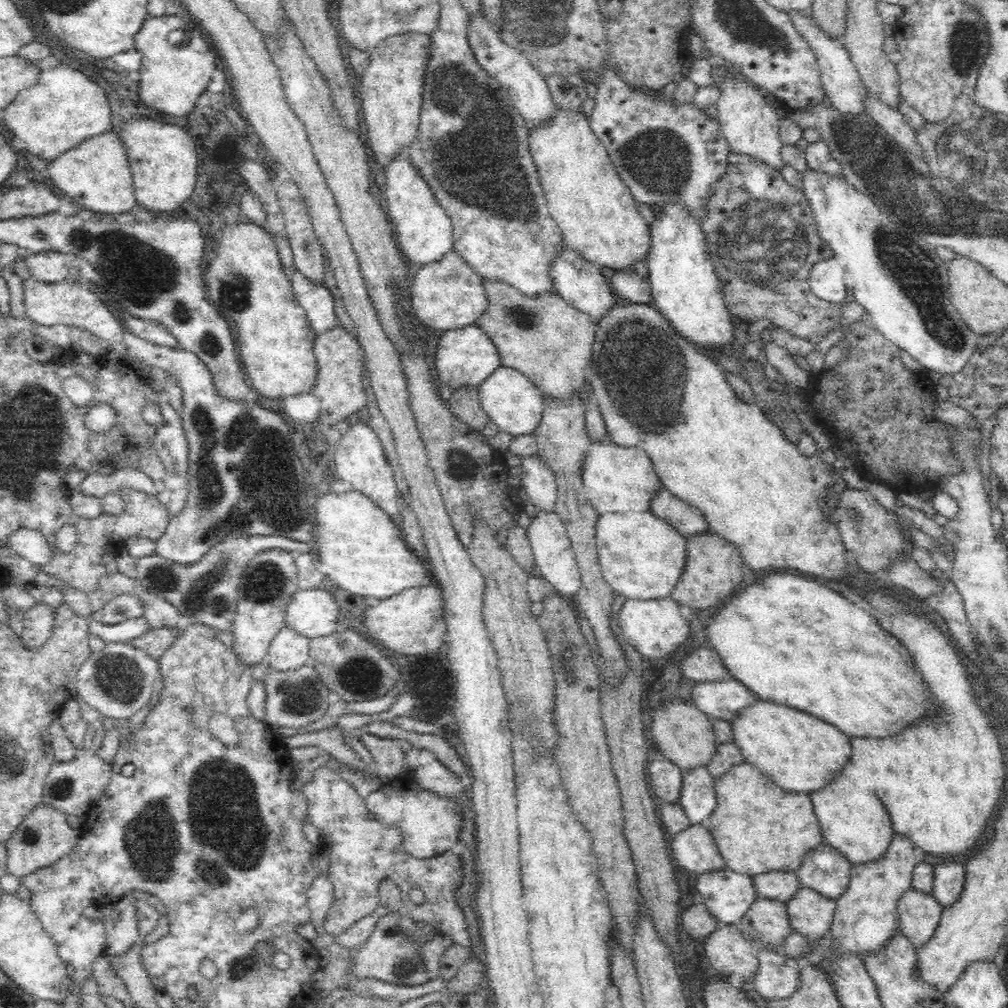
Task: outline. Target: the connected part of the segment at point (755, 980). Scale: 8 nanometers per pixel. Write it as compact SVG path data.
M756 948L754 956L758 958L758 970L750 976L752 986L766 998L784 998L792 994L802 964L760 948Z

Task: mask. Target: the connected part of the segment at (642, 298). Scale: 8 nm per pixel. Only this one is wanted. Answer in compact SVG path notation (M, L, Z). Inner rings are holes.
M624 266L624 268L618 268L610 286L616 290L616 294L628 302L634 302L634 304L648 304L648 306L654 306L656 304L656 298L654 298L654 288L652 288L652 282L644 280L636 270L634 266Z

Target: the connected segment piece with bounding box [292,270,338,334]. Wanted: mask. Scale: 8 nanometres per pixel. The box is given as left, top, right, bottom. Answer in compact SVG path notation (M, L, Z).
M296 270L292 274L292 286L298 302L306 308L306 320L314 334L324 334L338 326L332 304L334 298L330 296L324 284L316 284Z

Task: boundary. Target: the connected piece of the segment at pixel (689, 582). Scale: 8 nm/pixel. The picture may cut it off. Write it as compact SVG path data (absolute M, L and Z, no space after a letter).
M706 526L704 532L686 534L684 550L686 550L686 568L680 574L670 594L680 606L692 610L710 610L718 606L722 598L730 596L744 580L744 570L742 570L744 560L740 556L740 548L730 540L726 540L724 536L716 534L710 526Z

